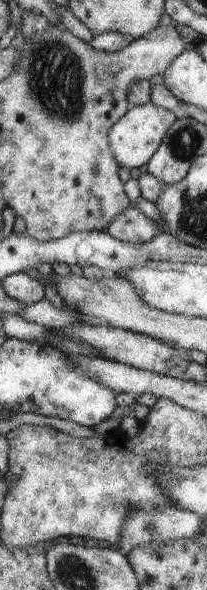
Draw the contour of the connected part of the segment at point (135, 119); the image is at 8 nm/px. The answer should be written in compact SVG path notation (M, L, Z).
M153 103L132 106L123 118L112 127L109 136L115 156L121 166L132 169L149 162L159 150L160 144L164 142L168 131L176 120L176 113Z

